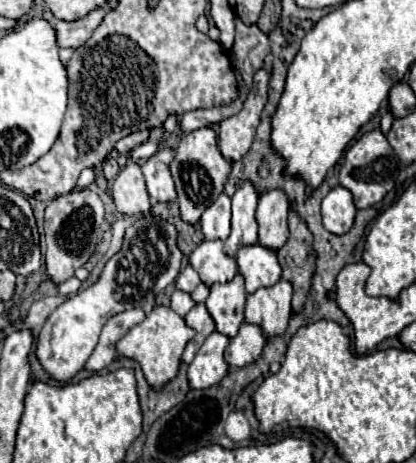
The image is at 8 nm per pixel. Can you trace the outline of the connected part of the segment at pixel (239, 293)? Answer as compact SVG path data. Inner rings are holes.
M236 275L226 285L212 285L210 295L206 299L206 309L216 323L216 331L232 339L244 321L244 303L246 291L244 279L240 275Z

